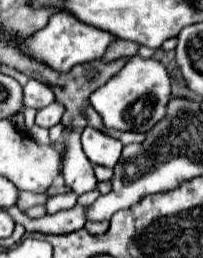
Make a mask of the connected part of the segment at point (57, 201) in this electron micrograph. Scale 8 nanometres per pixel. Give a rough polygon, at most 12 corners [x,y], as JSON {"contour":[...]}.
{"contour":[[74,192],[56,194],[46,202],[48,214],[70,210],[76,204]]}

